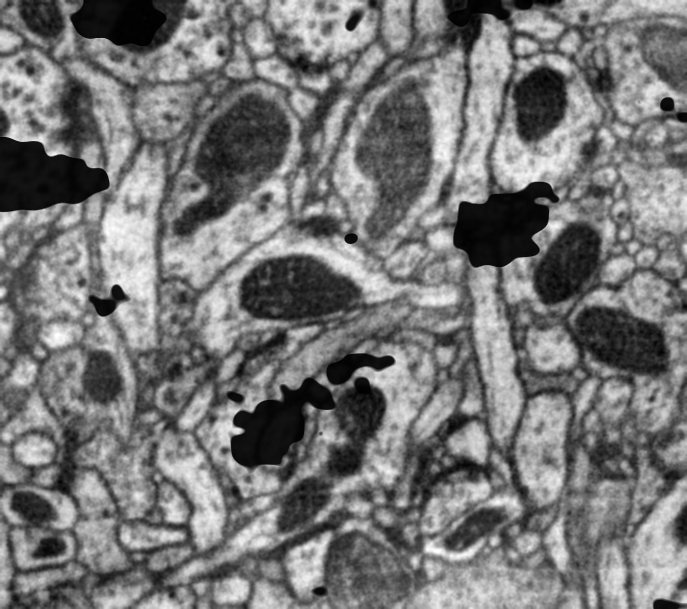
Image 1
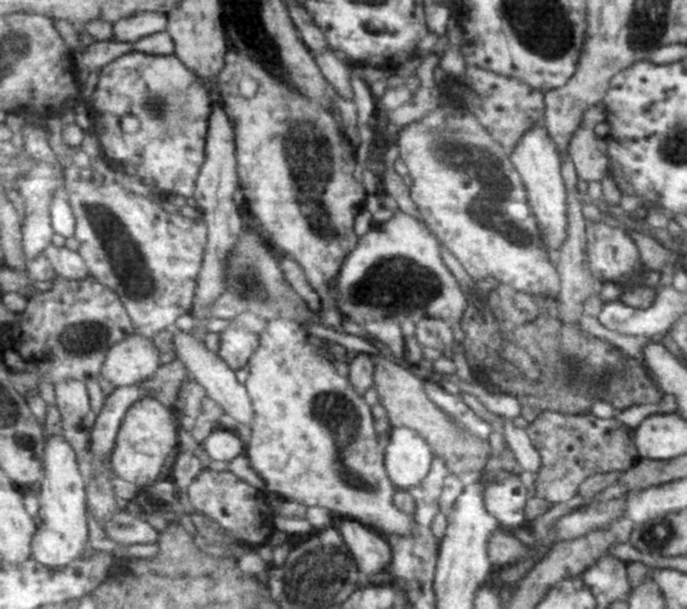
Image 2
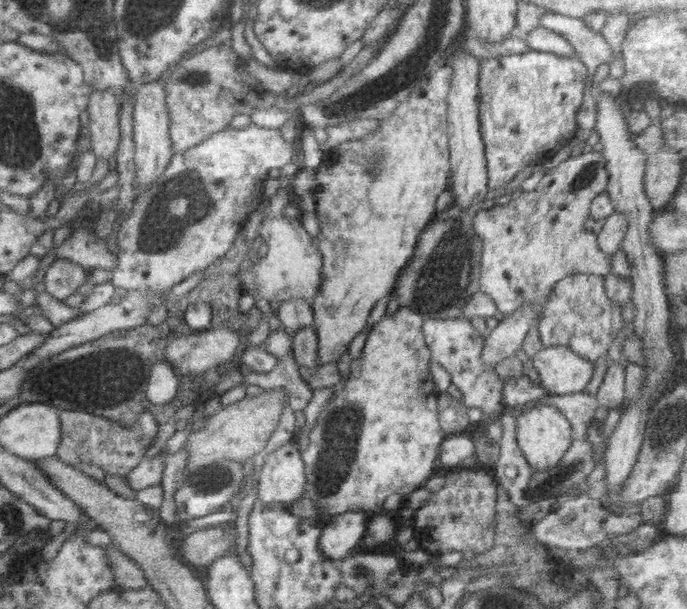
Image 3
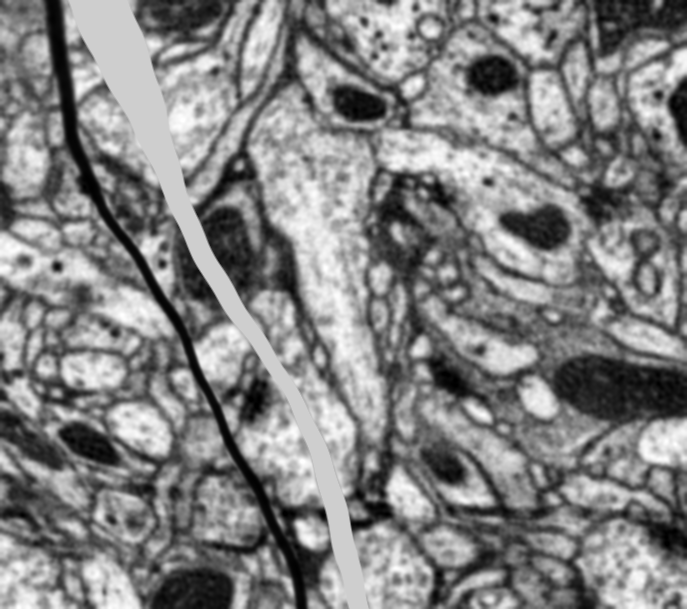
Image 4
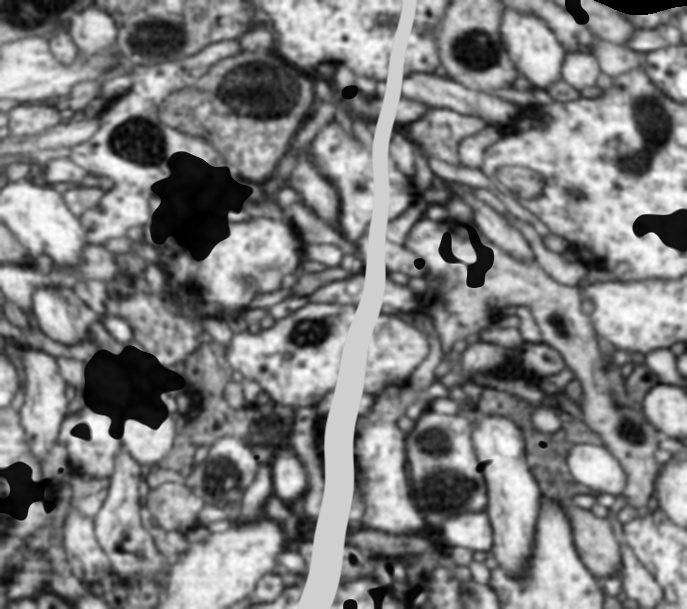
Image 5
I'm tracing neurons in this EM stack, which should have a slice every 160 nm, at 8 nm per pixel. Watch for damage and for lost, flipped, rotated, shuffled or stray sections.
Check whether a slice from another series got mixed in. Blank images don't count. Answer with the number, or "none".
none

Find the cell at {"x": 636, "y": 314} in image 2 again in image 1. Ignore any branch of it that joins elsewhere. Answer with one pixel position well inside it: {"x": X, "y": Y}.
{"x": 57, "y": 335}

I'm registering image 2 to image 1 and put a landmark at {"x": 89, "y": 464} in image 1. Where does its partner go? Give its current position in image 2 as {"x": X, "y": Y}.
{"x": 602, "y": 457}

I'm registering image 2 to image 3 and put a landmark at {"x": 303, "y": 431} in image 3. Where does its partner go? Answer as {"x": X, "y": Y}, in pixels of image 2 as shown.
{"x": 387, "y": 426}

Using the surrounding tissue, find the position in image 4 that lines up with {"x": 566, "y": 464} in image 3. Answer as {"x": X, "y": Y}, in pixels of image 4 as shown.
{"x": 118, "y": 457}

